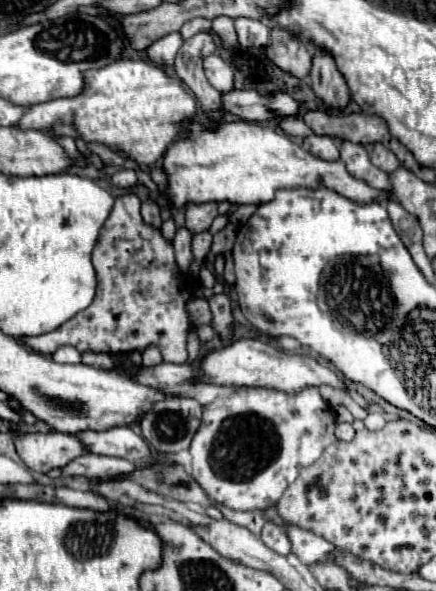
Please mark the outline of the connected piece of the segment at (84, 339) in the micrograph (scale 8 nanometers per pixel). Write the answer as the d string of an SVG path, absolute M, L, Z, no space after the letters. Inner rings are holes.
M125 194L115 200L113 212L107 218L101 238L93 250L93 266L97 272L97 294L89 308L75 314L71 320L55 328L53 332L47 332L43 336L31 336L21 338L23 344L33 348L41 354L53 354L59 346L71 344L79 352L131 352L131 350L145 350L149 344L155 344L165 362L173 364L185 364L187 362L187 332L189 332L189 316L185 312L185 302L193 296L193 288L197 282L193 280L177 280L177 266L173 258L173 246L161 236L159 230L143 224L139 214L139 198L135 194Z

